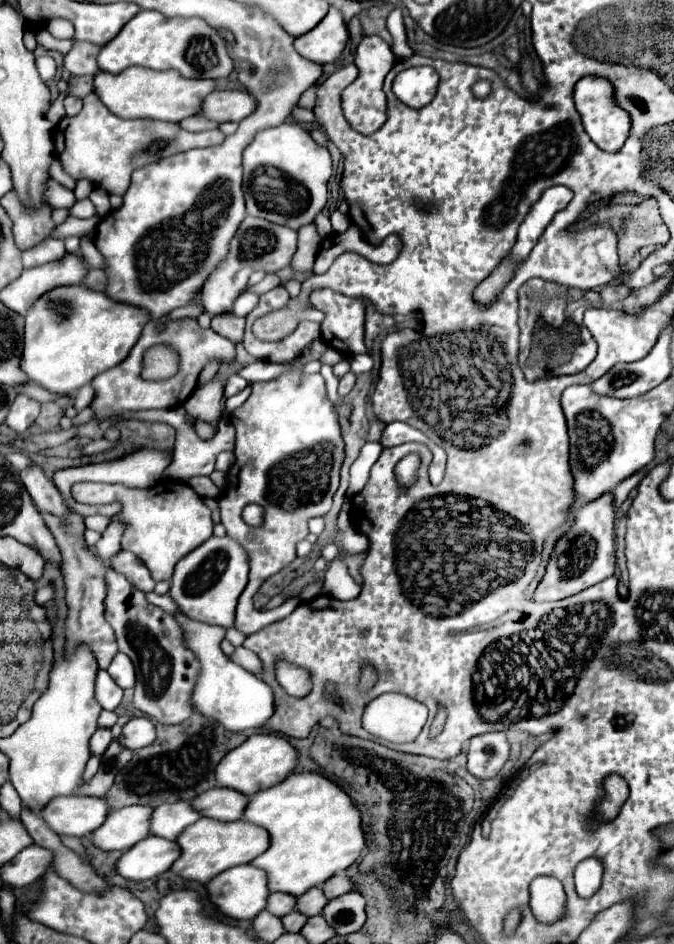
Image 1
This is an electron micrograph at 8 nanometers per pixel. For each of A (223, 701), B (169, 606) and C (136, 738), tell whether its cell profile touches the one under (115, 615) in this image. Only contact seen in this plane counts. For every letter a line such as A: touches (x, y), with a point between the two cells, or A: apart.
A: touches (194, 655)
B: touches (157, 606)
C: touches (148, 717)

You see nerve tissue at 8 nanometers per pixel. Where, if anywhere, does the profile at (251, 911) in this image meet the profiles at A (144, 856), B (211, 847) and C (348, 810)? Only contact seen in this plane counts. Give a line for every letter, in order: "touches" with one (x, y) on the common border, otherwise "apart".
A: apart
B: touches (227, 869)
C: touches (266, 875)

